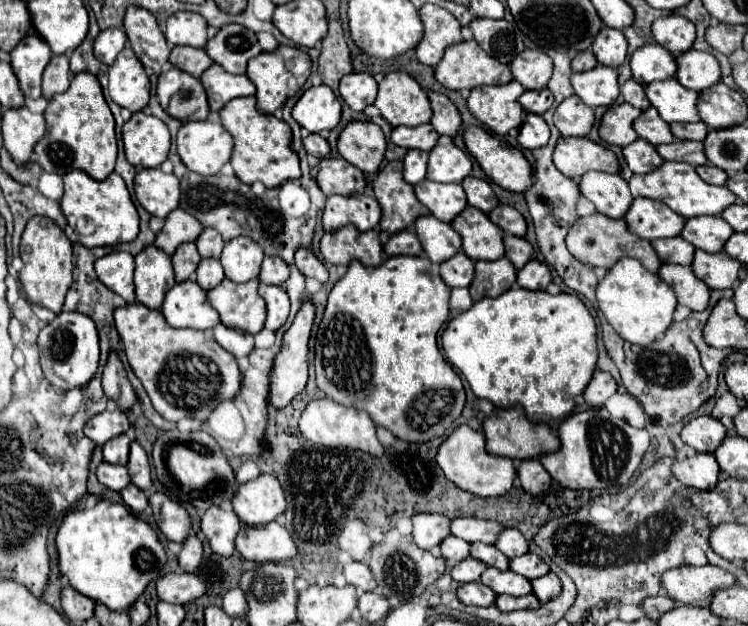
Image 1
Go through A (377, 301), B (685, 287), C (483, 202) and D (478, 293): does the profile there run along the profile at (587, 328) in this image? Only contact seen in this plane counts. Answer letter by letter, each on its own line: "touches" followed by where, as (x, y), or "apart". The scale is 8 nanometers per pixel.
A: touches (447, 321)
B: apart
C: apart
D: touches (495, 297)

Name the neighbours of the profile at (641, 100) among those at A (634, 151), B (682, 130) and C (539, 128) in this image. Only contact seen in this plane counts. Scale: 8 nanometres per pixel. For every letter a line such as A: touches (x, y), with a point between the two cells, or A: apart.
A: apart
B: apart
C: apart

